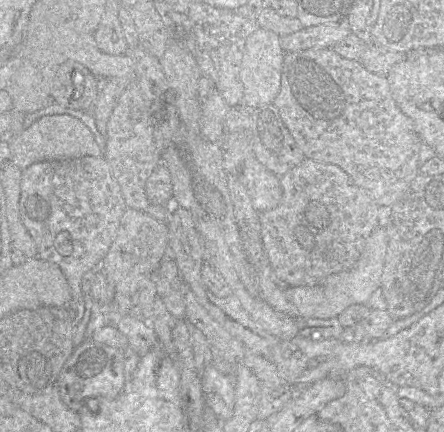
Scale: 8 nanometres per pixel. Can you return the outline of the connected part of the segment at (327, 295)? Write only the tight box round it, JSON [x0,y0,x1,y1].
[285,226,388,319]

